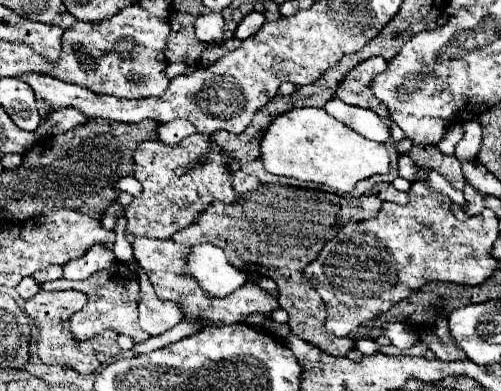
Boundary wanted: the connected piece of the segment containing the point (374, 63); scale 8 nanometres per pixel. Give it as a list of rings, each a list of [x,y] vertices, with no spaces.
[[[368,58],[364,62],[360,62],[356,68],[352,68],[348,72],[348,76],[340,82],[338,90],[336,90],[336,98],[340,98],[346,104],[352,106],[362,106],[362,108],[370,108],[374,110],[378,116],[382,116],[384,120],[390,120],[388,110],[384,108],[384,102],[380,102],[374,94],[372,94],[372,80],[376,76],[380,76],[382,72],[388,70],[388,62],[384,58]]]

